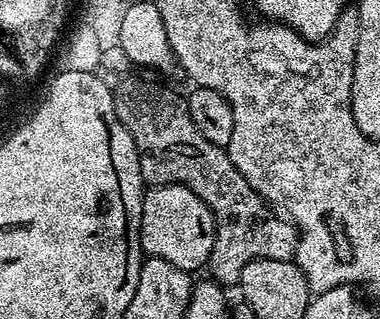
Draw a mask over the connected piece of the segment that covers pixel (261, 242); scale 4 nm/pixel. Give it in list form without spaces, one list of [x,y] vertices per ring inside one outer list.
[[[126,75],[113,90],[115,114],[135,142],[141,178],[146,185],[182,184],[207,202],[217,227],[208,275],[222,286],[236,285],[247,262],[293,260],[297,251],[296,226],[265,203],[251,182],[235,170],[235,162],[231,162],[224,147],[203,138],[188,112],[186,97],[133,75]]]

